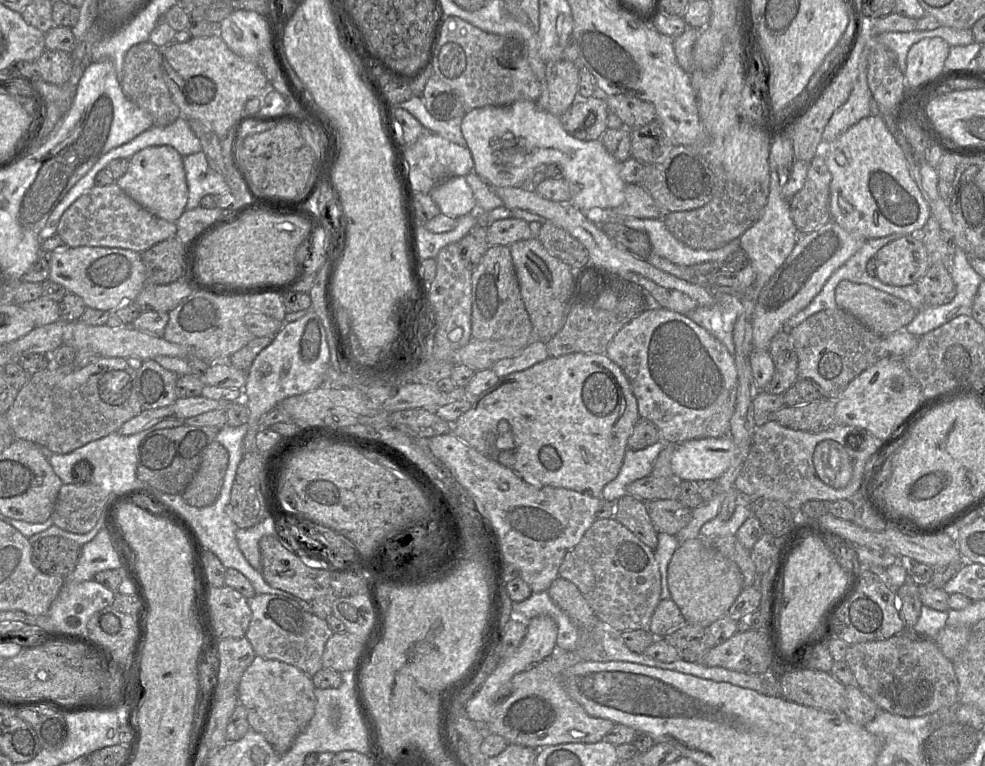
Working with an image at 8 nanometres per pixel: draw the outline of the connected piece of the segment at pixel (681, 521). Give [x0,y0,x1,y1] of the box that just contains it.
[646,499,692,535]

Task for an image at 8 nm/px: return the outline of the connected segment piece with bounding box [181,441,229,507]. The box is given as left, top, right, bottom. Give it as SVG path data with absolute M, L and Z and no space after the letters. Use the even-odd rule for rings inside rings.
M213 441L205 450L193 480L181 494L182 498L195 507L212 504L220 492L228 460L227 450Z

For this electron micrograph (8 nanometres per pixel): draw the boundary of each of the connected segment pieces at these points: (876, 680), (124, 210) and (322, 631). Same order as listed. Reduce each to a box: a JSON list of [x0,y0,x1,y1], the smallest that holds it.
[[845,629,959,717],[57,183,176,253],[245,594,333,677]]

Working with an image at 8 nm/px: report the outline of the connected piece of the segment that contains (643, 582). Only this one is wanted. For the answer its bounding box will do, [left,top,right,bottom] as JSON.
[558,518,662,630]

